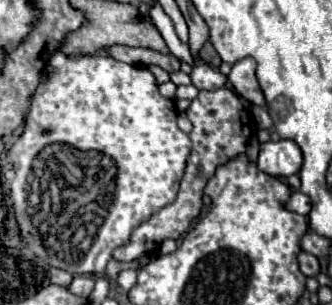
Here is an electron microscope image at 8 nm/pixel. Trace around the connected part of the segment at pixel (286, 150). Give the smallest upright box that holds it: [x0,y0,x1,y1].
[257,141,303,177]

